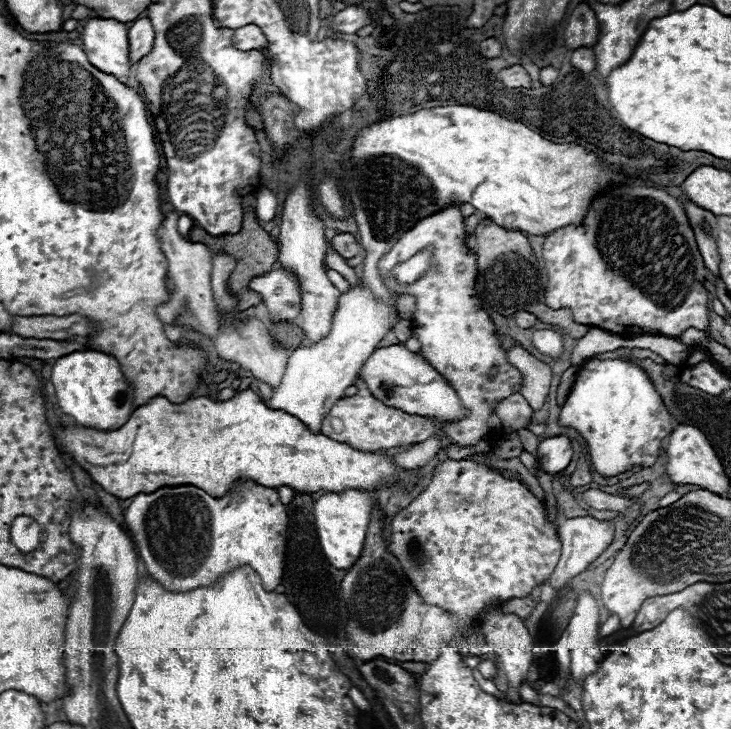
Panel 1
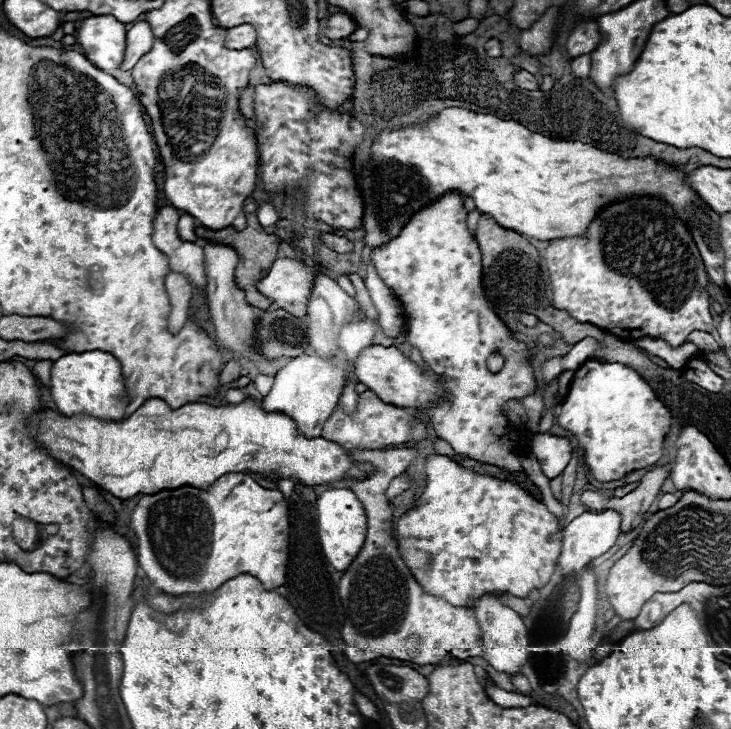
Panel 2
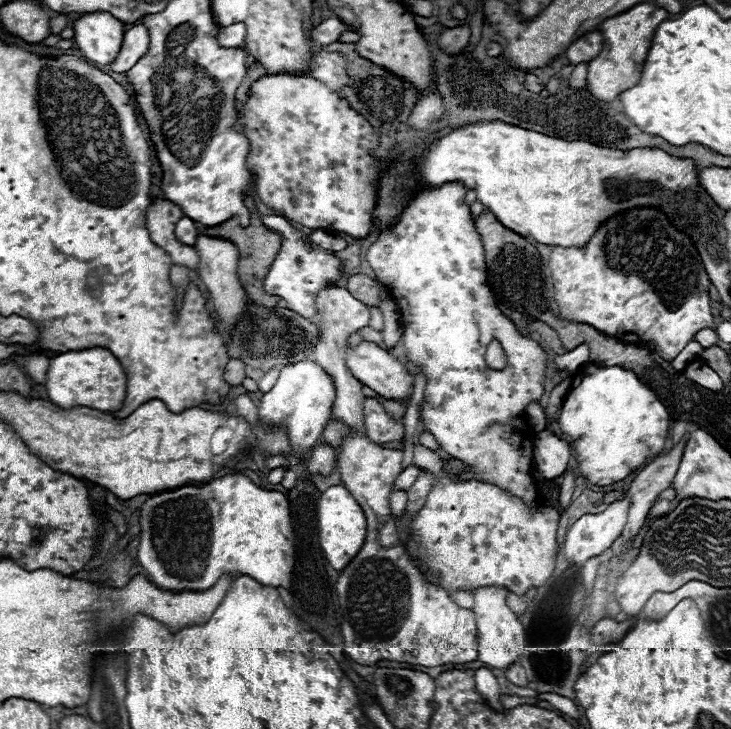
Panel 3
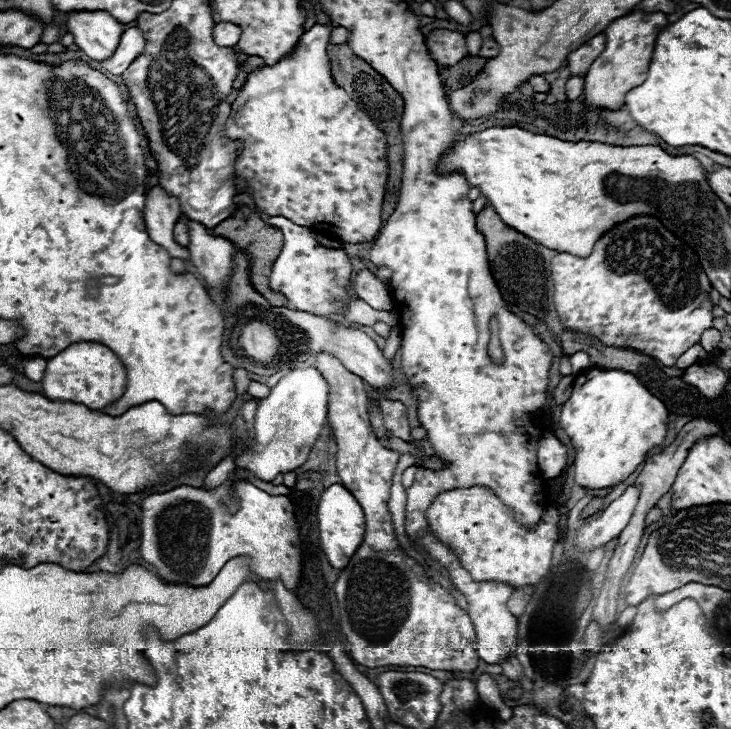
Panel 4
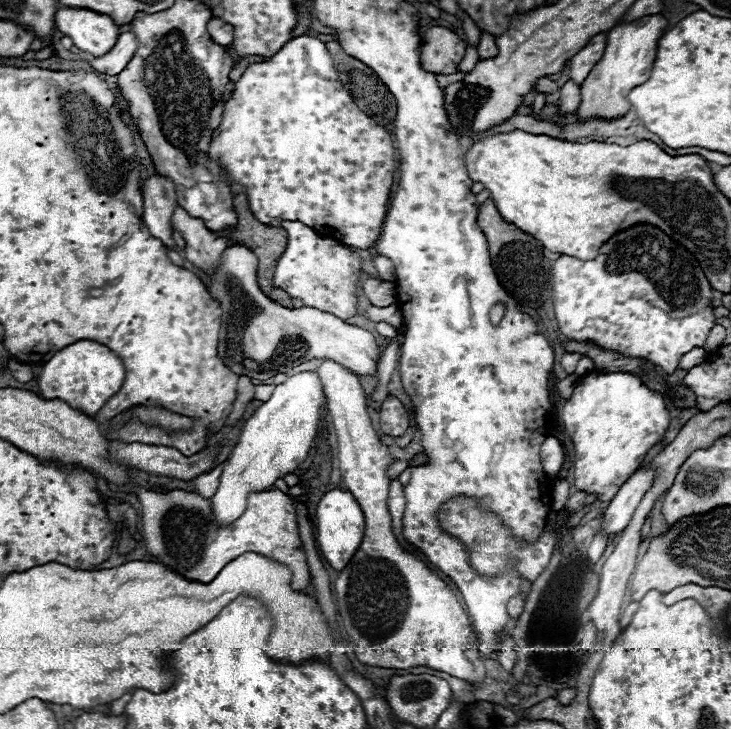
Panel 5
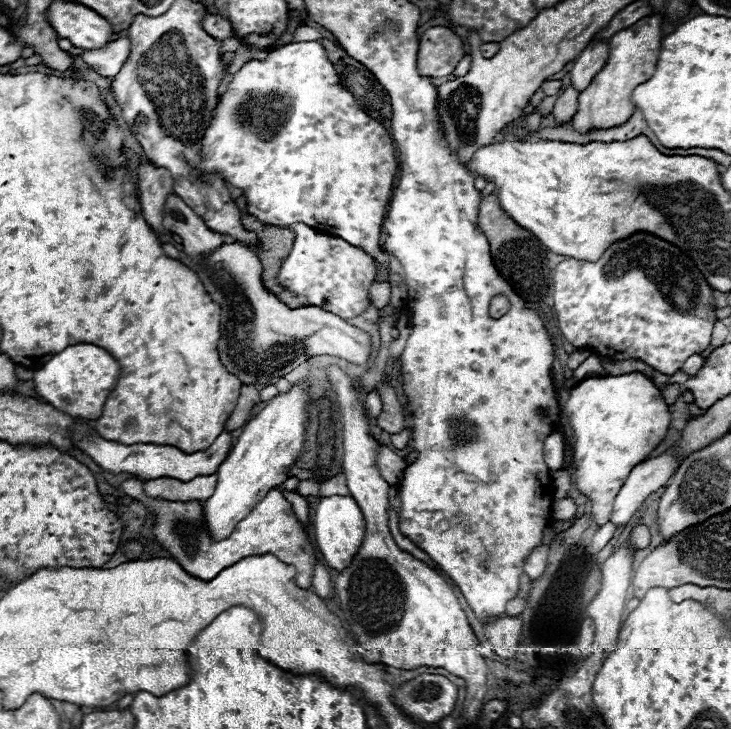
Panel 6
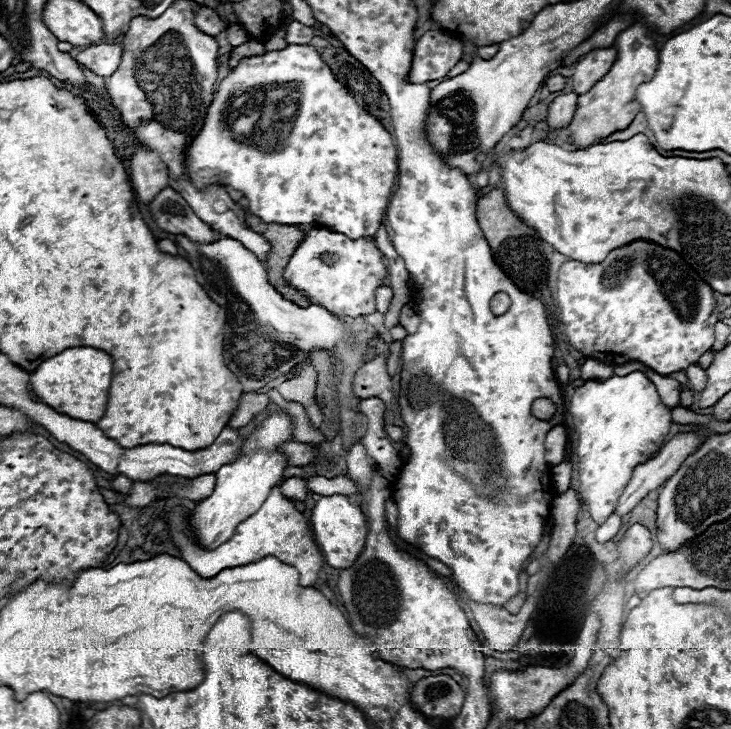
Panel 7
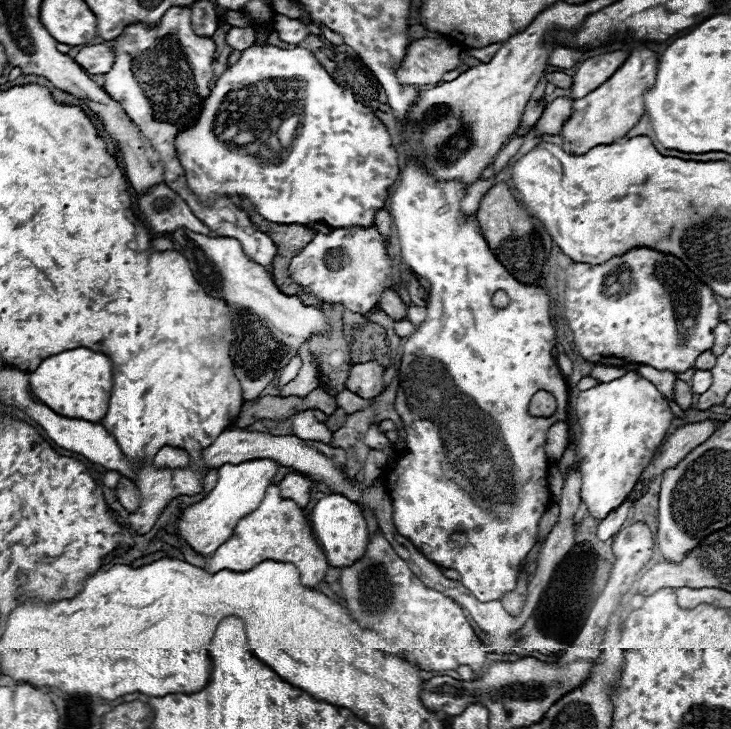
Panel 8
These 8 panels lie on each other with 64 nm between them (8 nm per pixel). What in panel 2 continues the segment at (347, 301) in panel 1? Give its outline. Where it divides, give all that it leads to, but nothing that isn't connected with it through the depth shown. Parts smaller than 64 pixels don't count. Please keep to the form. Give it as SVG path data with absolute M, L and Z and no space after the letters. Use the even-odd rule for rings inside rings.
M364 316L362 320L354 320L354 322L348 322L342 326L342 330L338 334L338 352L334 358L324 360L318 354L302 354L298 358L288 360L284 364L284 368L278 372L270 394L262 400L262 408L266 412L288 414L296 422L298 430L308 438L320 436L322 424L328 420L328 416L332 414L332 410L338 404L338 398L342 396L346 378L350 378L350 374L354 372L354 362L356 362L358 354L366 346L374 344L372 340L374 340L376 330L378 330L378 322Z

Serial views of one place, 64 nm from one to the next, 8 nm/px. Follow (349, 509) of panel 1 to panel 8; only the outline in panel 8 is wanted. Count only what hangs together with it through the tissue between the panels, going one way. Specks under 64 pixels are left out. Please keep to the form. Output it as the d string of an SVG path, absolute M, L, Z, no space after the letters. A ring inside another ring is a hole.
M328 494L316 502L310 522L312 522L312 532L320 542L330 566L346 568L364 556L368 546L368 526L356 502L350 502L342 494Z

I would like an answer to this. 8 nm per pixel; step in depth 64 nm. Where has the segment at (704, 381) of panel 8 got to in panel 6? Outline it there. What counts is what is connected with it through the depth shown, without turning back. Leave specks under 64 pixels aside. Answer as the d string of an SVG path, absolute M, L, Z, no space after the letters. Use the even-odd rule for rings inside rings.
M692 354L686 362L684 362L684 366L682 366L682 372L686 372L686 374L696 374L698 370L700 370L700 366L704 364L704 358L702 358L702 354Z

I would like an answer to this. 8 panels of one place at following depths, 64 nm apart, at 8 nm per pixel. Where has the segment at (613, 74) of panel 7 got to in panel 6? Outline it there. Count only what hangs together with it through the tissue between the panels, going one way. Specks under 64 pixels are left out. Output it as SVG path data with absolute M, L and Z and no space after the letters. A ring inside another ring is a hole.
M646 16L634 24L634 28L624 28L616 32L610 42L610 58L606 66L592 78L590 86L580 92L578 96L578 110L572 118L572 126L580 132L588 132L590 128L612 128L624 124L632 112L634 104L630 100L632 90L650 80L658 62L658 50L662 40L662 18L660 16Z

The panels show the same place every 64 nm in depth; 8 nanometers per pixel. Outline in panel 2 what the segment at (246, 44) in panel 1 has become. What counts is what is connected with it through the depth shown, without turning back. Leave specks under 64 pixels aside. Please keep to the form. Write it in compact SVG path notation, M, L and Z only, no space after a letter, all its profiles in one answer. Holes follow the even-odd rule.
M242 24L242 26L234 26L228 28L226 34L226 46L234 48L234 50L244 50L244 48L252 48L256 42L256 30L250 24Z

